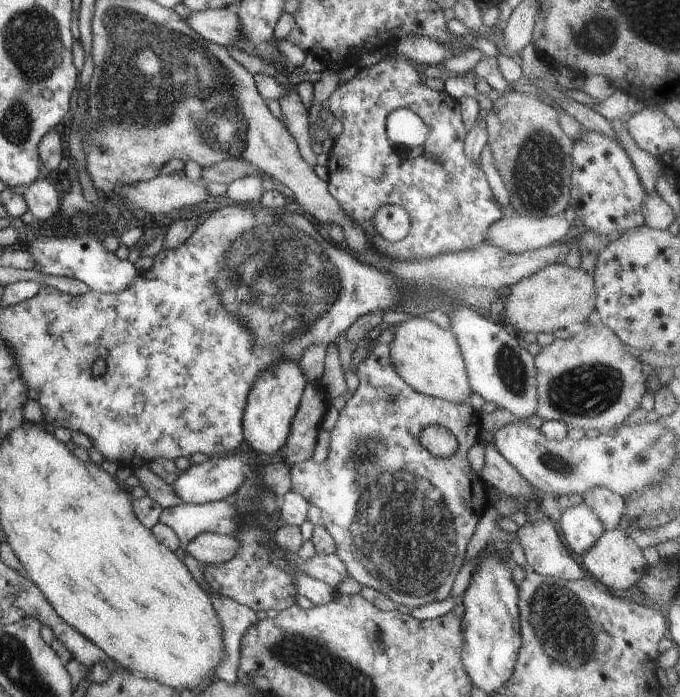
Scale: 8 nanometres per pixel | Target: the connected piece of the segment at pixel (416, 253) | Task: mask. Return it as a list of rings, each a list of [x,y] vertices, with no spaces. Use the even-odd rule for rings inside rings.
[[[398,56],[389,57],[387,60],[383,58],[374,58],[364,62],[358,67],[358,72],[355,76],[347,80],[344,84],[340,84],[336,87],[326,101],[329,103],[329,110],[331,111],[331,114],[342,124],[342,131],[338,136],[333,138],[331,149],[328,152],[328,161],[325,166],[328,170],[328,177],[325,180],[328,184],[327,190],[329,191],[329,194],[331,194],[331,196],[339,203],[343,212],[347,214],[348,217],[351,217],[364,230],[364,233],[370,240],[368,245],[375,247],[375,250],[383,253],[386,257],[394,259],[420,259],[431,258],[432,256],[437,256],[438,254],[467,250],[467,248],[476,247],[481,243],[485,244],[484,232],[492,222],[501,218],[501,210],[499,210],[499,207],[504,204],[504,201],[501,199],[499,190],[493,180],[485,177],[483,171],[481,171],[479,166],[477,166],[477,163],[473,163],[469,159],[465,158],[462,150],[466,130],[464,129],[464,124],[462,123],[460,117],[460,108],[457,99],[449,96],[444,90],[431,90],[427,85],[423,84],[421,75],[419,75],[413,67],[407,64],[404,58],[400,58]],[[398,108],[406,108],[407,110],[418,114],[421,117],[421,120],[425,123],[425,126],[428,128],[425,142],[422,144],[423,154],[417,156],[417,158],[399,160],[399,156],[397,156],[395,150],[393,150],[393,144],[387,138],[387,135],[385,135],[385,116],[387,116],[387,114],[389,114],[392,110]],[[386,204],[400,206],[410,218],[410,227],[407,234],[401,240],[395,241],[394,243],[390,243],[383,238],[377,238],[377,232],[371,222],[372,216],[375,214],[375,211],[379,208],[379,206]]]

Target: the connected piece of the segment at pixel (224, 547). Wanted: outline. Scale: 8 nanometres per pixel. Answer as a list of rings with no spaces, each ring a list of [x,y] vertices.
[[[202,532],[187,543],[186,550],[200,565],[207,565],[233,560],[238,548],[231,535]]]

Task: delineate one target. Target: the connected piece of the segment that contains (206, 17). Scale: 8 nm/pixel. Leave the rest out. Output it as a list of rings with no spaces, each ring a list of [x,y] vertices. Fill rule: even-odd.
[[[234,8],[189,11],[183,20],[203,40],[222,47],[233,45],[239,38],[239,19]]]

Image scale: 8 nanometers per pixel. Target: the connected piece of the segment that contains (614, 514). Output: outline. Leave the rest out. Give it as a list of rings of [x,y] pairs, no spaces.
[[[591,487],[582,494],[583,502],[597,515],[605,531],[619,528],[619,521],[625,518],[624,498],[603,487]]]

